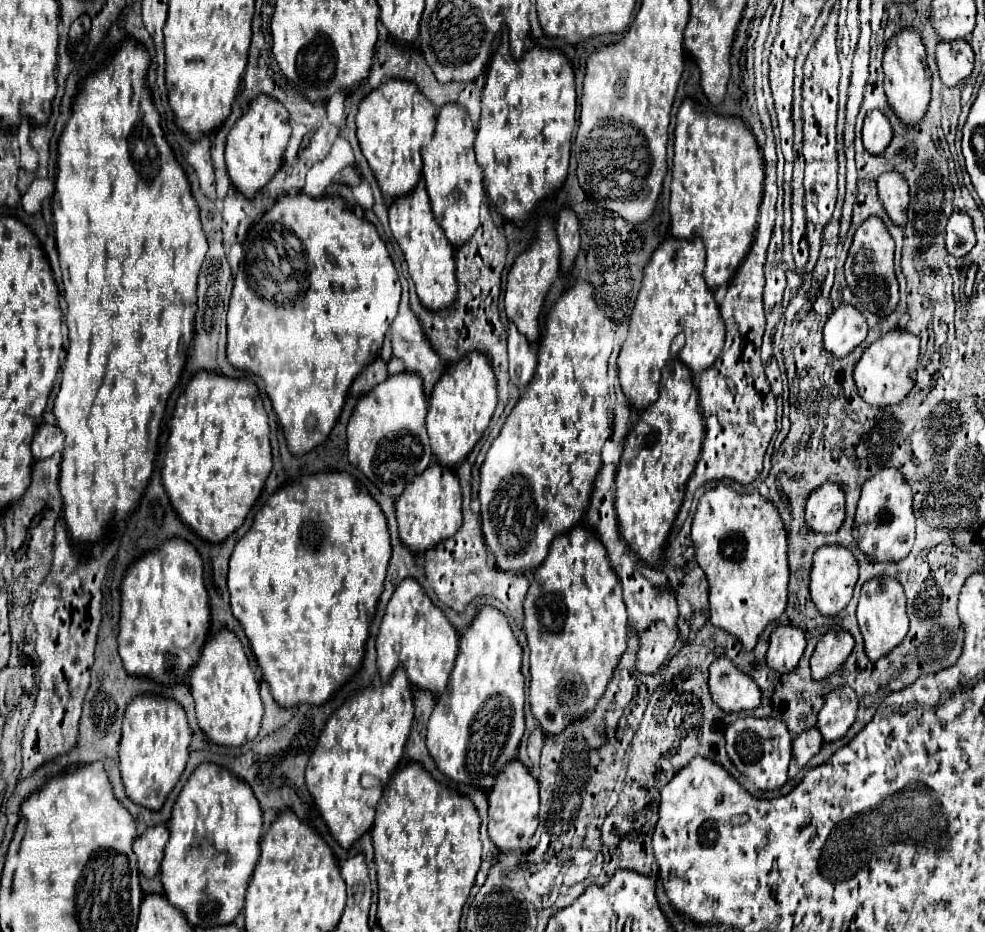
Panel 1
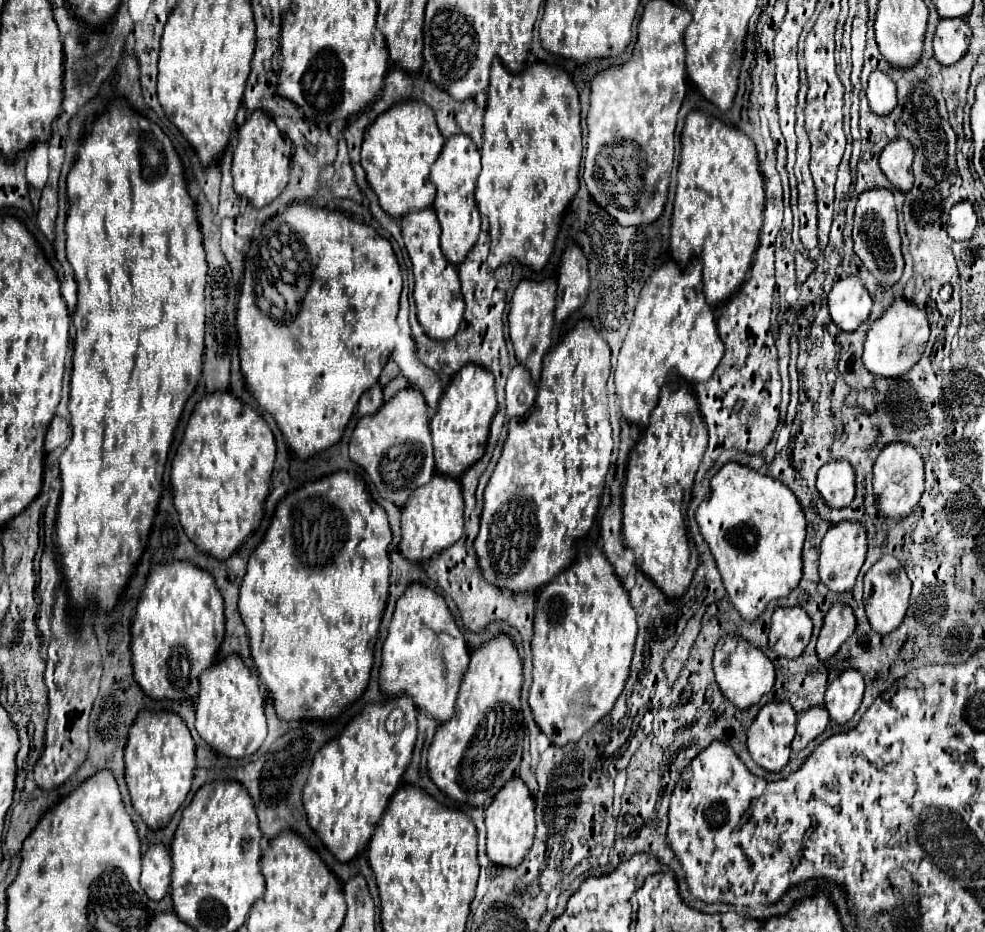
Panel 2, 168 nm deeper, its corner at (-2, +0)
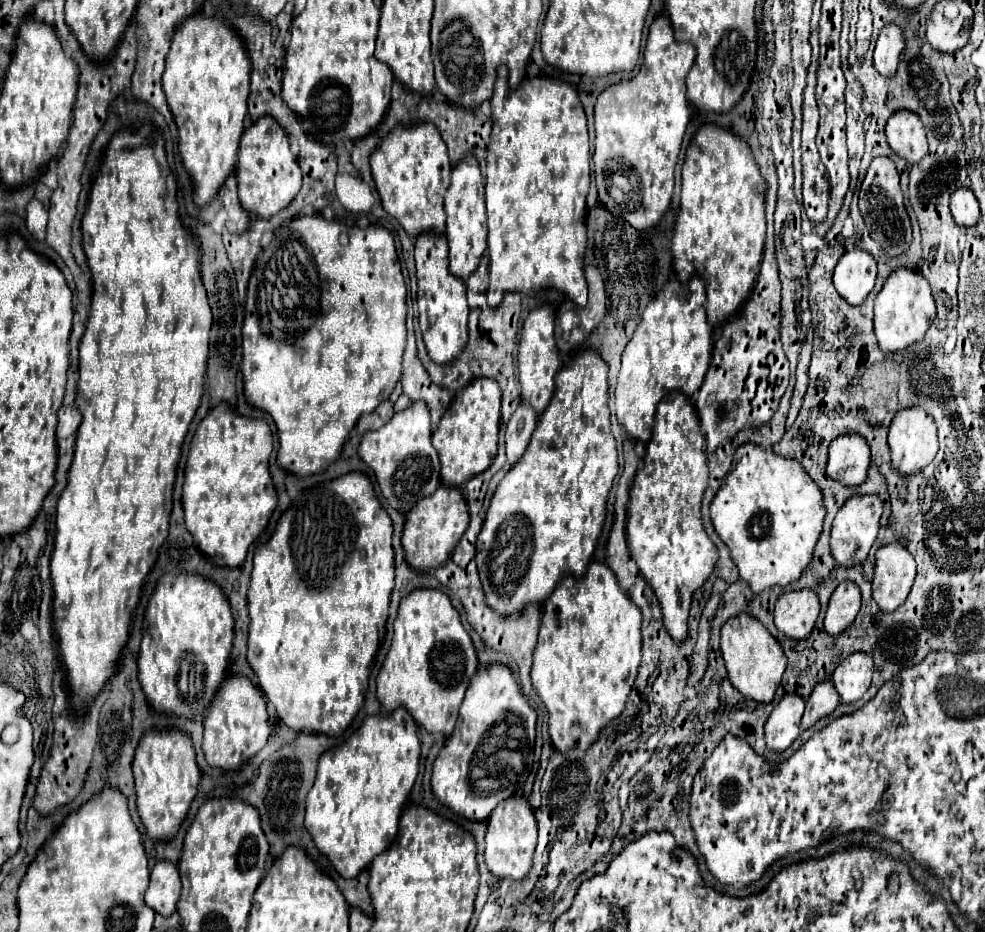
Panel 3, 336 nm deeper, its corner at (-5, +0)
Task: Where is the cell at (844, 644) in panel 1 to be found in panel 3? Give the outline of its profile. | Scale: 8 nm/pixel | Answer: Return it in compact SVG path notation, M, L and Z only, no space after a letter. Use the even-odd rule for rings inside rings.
M844 582L840 584L828 604L828 612L824 618L824 630L832 638L848 630L858 616L860 610L860 590L854 582Z

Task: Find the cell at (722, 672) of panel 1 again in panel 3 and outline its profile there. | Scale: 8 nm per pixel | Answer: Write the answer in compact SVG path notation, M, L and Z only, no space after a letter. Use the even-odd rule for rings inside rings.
M740 614L736 618L730 618L722 626L722 636L720 636L720 652L728 670L728 680L730 684L744 696L752 698L754 702L770 704L774 698L774 692L780 684L780 678L786 670L786 656L776 642L776 638L760 626L752 616Z

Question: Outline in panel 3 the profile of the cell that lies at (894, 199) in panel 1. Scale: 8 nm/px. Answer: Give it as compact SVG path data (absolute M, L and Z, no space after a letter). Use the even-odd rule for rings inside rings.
M908 110L894 112L886 124L886 138L892 152L908 164L916 164L928 150L924 126L916 114Z

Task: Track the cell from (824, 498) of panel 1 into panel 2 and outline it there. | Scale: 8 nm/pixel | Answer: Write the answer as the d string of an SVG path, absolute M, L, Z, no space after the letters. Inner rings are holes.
M837 460L821 466L817 474L817 490L831 508L845 508L855 496L855 474L851 462Z

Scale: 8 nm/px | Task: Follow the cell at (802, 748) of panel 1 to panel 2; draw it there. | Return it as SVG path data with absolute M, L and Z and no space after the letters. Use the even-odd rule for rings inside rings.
M813 706L805 714L799 716L797 722L797 734L791 742L793 752L801 752L811 740L815 740L829 724L829 714L825 712L825 706Z

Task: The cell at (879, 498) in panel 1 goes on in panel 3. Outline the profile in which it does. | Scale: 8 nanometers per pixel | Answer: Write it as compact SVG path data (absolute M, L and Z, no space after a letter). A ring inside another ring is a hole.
M910 408L910 410L902 410L900 414L896 414L896 418L892 420L890 426L890 434L888 434L888 446L890 446L890 458L892 458L892 468L904 476L910 478L914 474L920 474L936 456L938 452L938 436L936 436L936 426L932 422L932 418L918 410L918 408Z

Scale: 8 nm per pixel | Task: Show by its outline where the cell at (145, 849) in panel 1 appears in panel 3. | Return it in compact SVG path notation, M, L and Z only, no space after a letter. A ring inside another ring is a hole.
M160 860L150 872L150 886L146 890L146 904L154 912L168 916L176 910L180 898L180 878L178 866L170 860Z

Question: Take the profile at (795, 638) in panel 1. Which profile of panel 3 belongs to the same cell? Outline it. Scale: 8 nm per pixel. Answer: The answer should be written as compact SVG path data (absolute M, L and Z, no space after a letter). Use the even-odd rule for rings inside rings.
M796 590L778 598L774 624L786 638L798 642L812 634L818 612L818 596L812 590Z

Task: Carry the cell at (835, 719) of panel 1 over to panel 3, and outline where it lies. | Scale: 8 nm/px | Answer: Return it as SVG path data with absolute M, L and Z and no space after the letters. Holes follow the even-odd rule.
M850 654L832 674L832 684L840 694L842 704L852 704L860 700L872 682L872 658L868 654Z

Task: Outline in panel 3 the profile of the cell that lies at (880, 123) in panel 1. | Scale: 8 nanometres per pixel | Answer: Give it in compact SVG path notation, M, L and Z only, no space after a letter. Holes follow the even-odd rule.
M886 26L878 40L876 40L876 50L874 50L874 68L886 76L892 78L898 70L898 60L900 52L904 50L904 38L902 32L896 26Z

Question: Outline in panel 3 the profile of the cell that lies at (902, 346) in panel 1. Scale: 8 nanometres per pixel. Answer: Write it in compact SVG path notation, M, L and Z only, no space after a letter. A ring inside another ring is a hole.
M906 268L892 272L874 302L874 334L880 350L894 354L894 352L904 352L910 346L922 342L934 318L936 318L936 306L926 278L916 270L906 270Z

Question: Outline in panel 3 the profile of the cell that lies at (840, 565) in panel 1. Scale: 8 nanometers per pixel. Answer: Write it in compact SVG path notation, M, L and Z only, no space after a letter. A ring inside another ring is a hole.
M852 496L846 500L846 504L840 508L840 512L832 522L832 534L830 534L830 554L836 560L836 564L850 568L866 560L878 534L880 516L882 516L882 500L878 496Z

